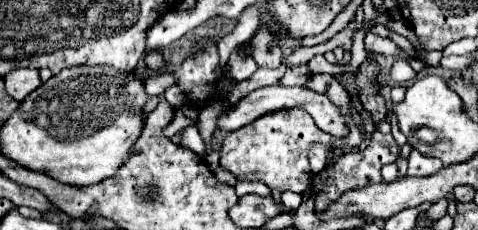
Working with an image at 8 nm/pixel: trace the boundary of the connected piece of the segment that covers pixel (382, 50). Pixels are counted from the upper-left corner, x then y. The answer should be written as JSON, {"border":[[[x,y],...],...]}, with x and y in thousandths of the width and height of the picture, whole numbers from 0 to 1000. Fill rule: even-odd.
{"border":[[[766,148],[762,165],[762,191],[766,191],[766,226],[770,235],[803,235],[803,243],[833,243],[841,226],[841,209],[833,209],[833,191],[824,191],[820,174],[812,165],[799,165],[791,148]]]}

